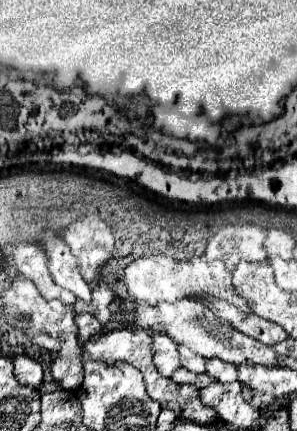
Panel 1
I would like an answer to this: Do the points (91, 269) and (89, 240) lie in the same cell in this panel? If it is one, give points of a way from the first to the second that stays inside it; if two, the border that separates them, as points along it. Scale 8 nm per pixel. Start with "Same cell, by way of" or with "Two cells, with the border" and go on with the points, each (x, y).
Same cell, by way of (92, 269), (91, 255)

